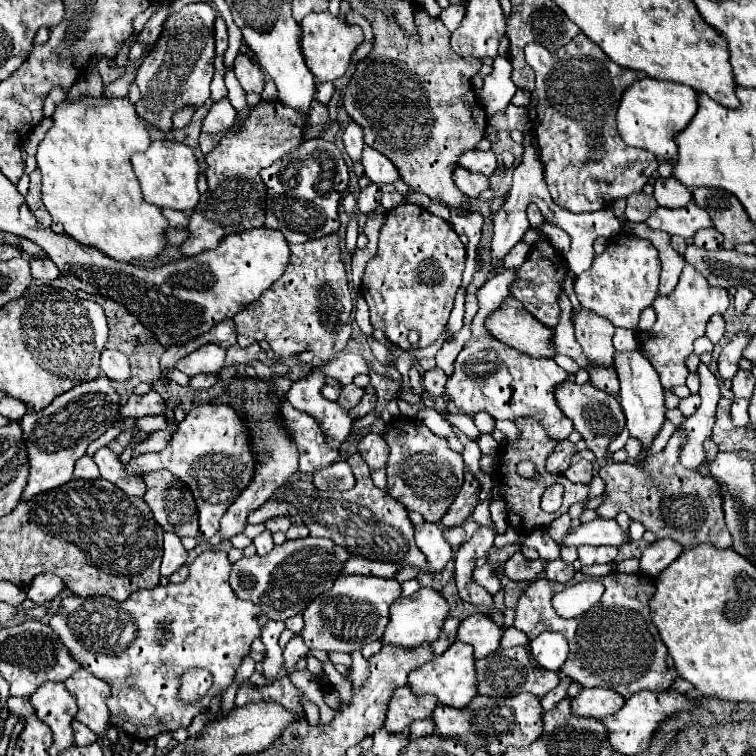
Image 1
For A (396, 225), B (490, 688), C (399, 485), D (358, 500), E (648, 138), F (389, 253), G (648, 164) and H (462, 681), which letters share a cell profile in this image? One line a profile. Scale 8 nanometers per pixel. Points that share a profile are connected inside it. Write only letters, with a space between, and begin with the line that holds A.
A F
B
C
D
E
G
H

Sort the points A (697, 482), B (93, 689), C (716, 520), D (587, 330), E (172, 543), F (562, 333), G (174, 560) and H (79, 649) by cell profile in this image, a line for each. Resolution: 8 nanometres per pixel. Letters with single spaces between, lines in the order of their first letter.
A C
B
D
E G
F
H

